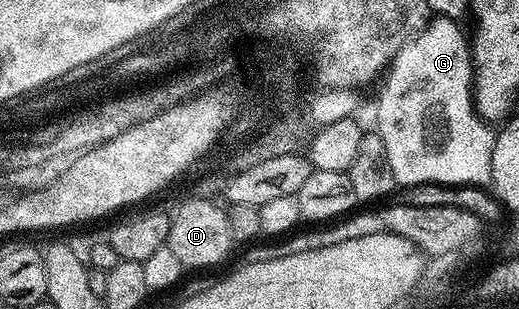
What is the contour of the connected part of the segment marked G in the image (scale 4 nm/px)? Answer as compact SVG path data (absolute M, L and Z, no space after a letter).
M447 17L432 18L418 36L402 45L384 76L385 83L375 111L375 129L385 143L389 165L398 186L439 183L485 187L491 182L492 155L497 133L475 110L473 53L461 28L458 22Z

